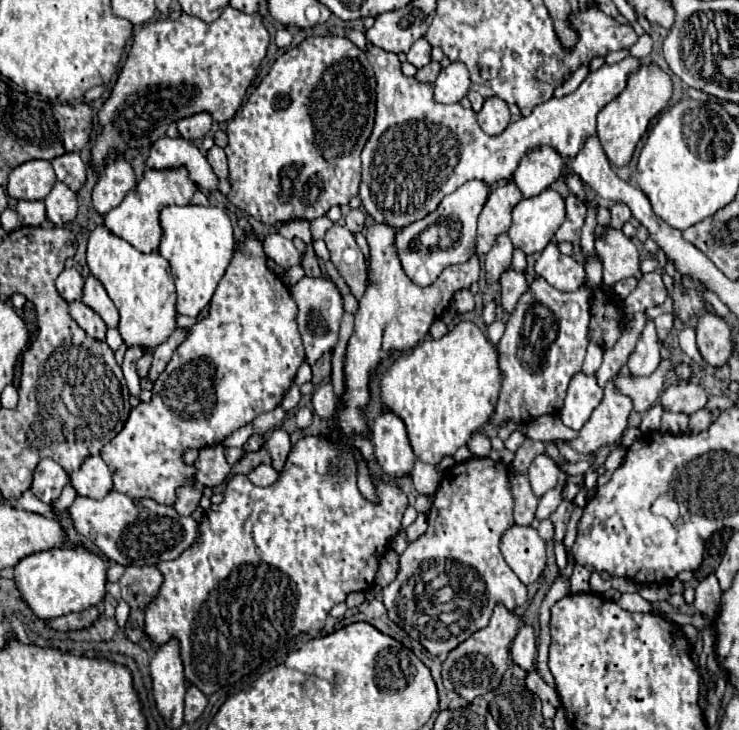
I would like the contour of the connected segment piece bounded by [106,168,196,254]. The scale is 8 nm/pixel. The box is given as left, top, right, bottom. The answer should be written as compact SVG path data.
M184 168L178 170L146 170L144 178L138 182L136 190L128 192L120 206L112 208L106 214L106 228L116 234L118 238L130 242L138 252L152 254L158 250L160 242L160 210L170 204L190 204L190 196L194 194L196 186L188 180L188 172Z

